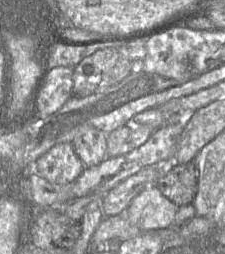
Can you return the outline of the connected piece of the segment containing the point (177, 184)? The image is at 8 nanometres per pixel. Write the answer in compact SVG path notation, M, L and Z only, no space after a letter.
M170 163L156 185L161 193L178 207L192 204L198 188L196 164Z

